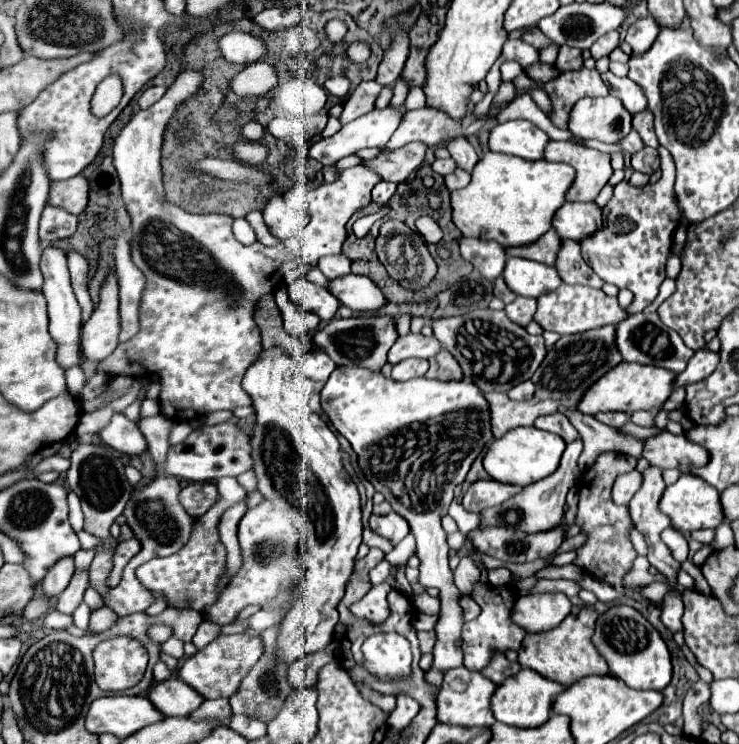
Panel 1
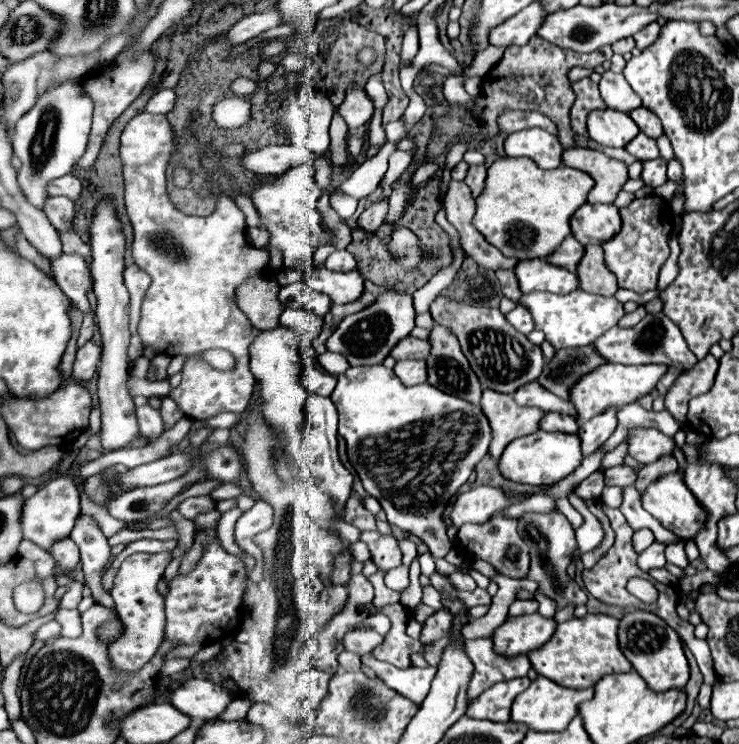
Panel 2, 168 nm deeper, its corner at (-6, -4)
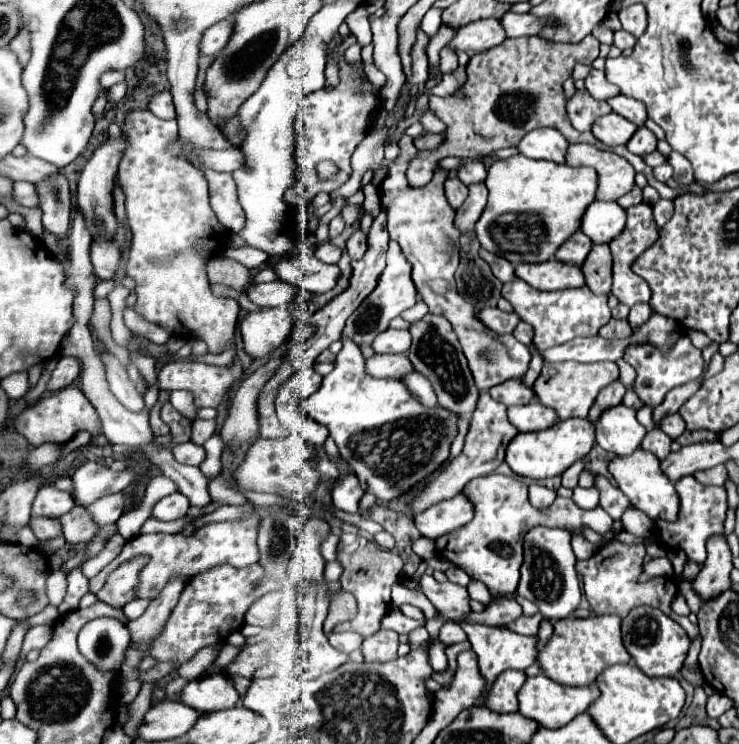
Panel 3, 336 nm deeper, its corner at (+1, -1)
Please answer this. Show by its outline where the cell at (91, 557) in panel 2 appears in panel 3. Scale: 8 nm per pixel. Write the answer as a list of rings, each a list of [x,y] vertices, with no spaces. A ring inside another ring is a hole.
[[[100,617],[82,627],[78,635],[80,653],[104,671],[120,671],[124,663],[124,653],[130,645],[128,627],[118,619]]]

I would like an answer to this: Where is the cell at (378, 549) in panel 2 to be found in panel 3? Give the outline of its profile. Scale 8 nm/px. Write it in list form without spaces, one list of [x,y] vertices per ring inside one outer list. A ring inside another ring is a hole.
[[[352,533],[340,535],[336,559],[342,563],[340,585],[346,591],[350,591],[358,601],[358,615],[350,621],[350,629],[356,633],[362,633],[364,637],[370,637],[372,633],[376,633],[380,629],[380,619],[384,617],[384,613],[390,607],[390,591],[398,579],[398,573],[402,571],[402,559],[398,555],[378,547],[376,543],[360,537],[360,535],[352,535]]]

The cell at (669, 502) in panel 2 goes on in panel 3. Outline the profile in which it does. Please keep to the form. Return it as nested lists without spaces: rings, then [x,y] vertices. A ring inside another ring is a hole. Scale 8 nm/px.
[[[640,447],[632,455],[616,455],[608,463],[608,471],[612,473],[618,489],[630,499],[630,503],[636,509],[644,511],[650,519],[666,519],[666,521],[674,521],[676,519],[678,507],[680,507],[680,499],[678,499],[678,493],[676,493],[674,485],[662,473],[660,461],[658,461],[658,457],[654,453],[648,453],[648,451],[644,451]]]

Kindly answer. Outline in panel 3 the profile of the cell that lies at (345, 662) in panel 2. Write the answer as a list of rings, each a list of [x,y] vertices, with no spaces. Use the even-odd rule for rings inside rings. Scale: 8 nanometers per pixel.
[[[344,631],[344,633],[330,633],[330,635],[328,635],[328,641],[330,641],[330,645],[336,647],[338,651],[352,653],[354,649],[360,649],[360,647],[362,647],[364,637],[360,637],[358,633],[352,633],[352,631]]]

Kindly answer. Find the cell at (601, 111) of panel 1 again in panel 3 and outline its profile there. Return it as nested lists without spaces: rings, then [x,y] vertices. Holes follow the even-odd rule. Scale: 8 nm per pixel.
[[[610,113],[600,117],[594,125],[592,125],[592,133],[596,139],[600,139],[604,145],[608,147],[616,147],[616,145],[626,145],[630,141],[630,137],[634,135],[638,127],[632,125],[628,119]]]

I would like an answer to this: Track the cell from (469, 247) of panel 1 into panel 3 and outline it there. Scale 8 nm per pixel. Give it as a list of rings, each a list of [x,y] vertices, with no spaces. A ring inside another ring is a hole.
[[[450,177],[444,187],[446,187],[446,197],[448,197],[452,209],[458,209],[468,197],[468,187],[458,177]]]

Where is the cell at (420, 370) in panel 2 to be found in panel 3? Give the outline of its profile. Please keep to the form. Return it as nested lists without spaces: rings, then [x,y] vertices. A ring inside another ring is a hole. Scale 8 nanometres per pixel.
[[[378,353],[366,359],[364,369],[372,377],[392,377],[392,379],[400,379],[414,371],[406,355],[378,355]]]

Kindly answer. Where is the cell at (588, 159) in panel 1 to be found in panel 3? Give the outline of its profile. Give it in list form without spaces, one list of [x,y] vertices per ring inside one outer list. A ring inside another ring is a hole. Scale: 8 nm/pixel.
[[[570,145],[566,155],[568,165],[590,165],[598,173],[598,191],[596,199],[600,201],[618,201],[634,187],[636,171],[620,155],[612,151],[600,151],[594,145]]]

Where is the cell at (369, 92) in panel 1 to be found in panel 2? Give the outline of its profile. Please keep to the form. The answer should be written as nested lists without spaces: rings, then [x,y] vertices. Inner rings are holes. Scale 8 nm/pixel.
[[[409,28],[405,40],[403,40],[403,50],[401,50],[401,62],[409,62],[415,58],[419,50],[419,40],[417,40],[417,28]]]

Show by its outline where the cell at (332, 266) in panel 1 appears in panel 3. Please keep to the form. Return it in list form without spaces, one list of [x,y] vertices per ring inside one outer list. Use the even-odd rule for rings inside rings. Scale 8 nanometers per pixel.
[[[322,243],[322,245],[316,247],[314,255],[316,255],[320,261],[324,261],[324,263],[338,263],[338,259],[340,259],[340,255],[342,255],[342,249],[336,247],[336,245],[332,245],[332,243]]]

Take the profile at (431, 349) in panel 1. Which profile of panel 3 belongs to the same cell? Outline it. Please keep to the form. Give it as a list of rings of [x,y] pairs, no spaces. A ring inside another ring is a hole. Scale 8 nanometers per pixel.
[[[386,329],[372,343],[376,353],[406,353],[410,349],[410,333],[406,329]]]

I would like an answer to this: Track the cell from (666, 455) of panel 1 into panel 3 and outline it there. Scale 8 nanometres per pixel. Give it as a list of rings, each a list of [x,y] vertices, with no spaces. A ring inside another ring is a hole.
[[[622,403],[612,409],[604,409],[604,413],[600,413],[600,421],[596,423],[596,443],[614,455],[630,455],[636,447],[640,447],[640,441],[644,439],[644,435],[646,435],[646,429],[644,425],[638,423],[636,411],[628,409]]]

